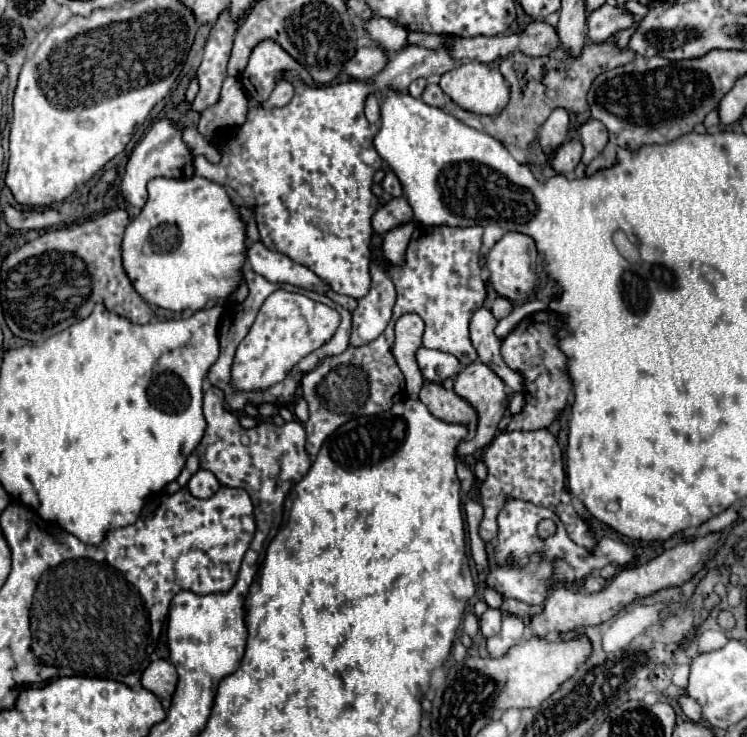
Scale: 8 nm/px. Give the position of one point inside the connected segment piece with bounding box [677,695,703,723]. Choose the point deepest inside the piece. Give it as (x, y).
(690, 708)

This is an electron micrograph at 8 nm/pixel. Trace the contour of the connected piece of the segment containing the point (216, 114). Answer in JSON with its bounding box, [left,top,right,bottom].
[197,77,247,141]

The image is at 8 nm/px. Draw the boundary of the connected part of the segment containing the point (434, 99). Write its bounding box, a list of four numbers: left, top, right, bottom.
[421,85,445,107]

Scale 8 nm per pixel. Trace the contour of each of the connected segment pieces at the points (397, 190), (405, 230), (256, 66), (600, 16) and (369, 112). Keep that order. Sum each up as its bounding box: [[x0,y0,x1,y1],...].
[[381,171,403,197],[381,221,415,265],[241,39,315,103],[589,3,633,41],[365,95,379,123]]

